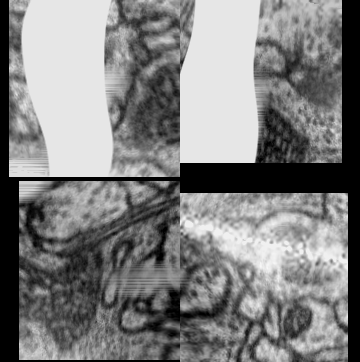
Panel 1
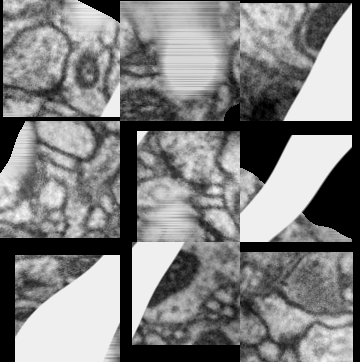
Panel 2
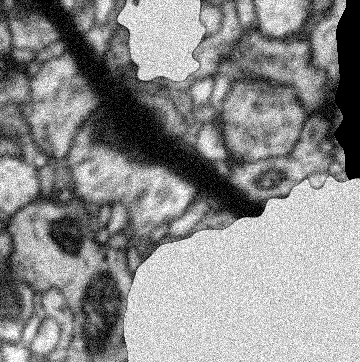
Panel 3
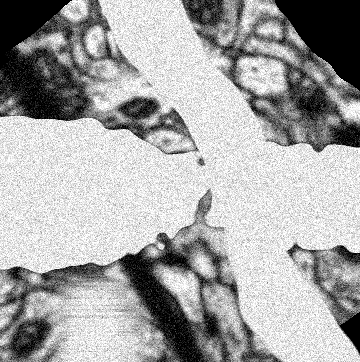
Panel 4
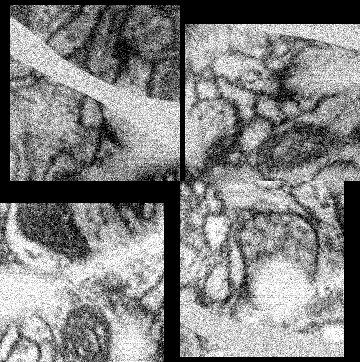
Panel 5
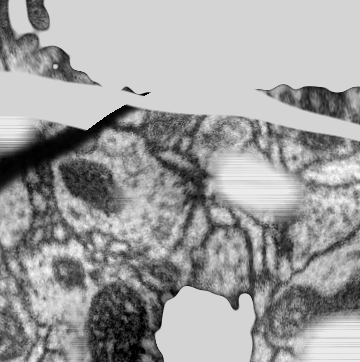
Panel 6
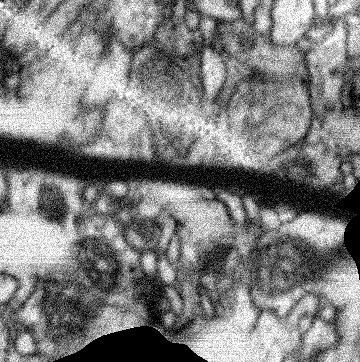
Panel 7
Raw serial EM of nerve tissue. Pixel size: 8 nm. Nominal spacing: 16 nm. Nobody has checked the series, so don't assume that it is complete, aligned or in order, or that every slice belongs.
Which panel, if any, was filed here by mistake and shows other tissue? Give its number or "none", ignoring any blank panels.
1

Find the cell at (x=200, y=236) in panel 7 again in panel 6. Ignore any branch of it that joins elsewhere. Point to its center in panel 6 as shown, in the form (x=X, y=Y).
(x=228, y=282)

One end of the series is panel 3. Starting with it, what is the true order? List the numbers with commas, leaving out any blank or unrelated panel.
3, 2, 4, 5, 6, 7

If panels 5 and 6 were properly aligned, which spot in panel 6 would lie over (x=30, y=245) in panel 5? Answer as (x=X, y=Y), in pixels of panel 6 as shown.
(x=74, y=202)

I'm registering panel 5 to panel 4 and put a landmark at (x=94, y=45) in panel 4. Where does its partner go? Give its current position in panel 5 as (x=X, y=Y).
(x=27, y=356)

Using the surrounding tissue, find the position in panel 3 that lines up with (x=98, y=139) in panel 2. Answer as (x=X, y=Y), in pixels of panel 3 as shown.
(x=294, y=36)

